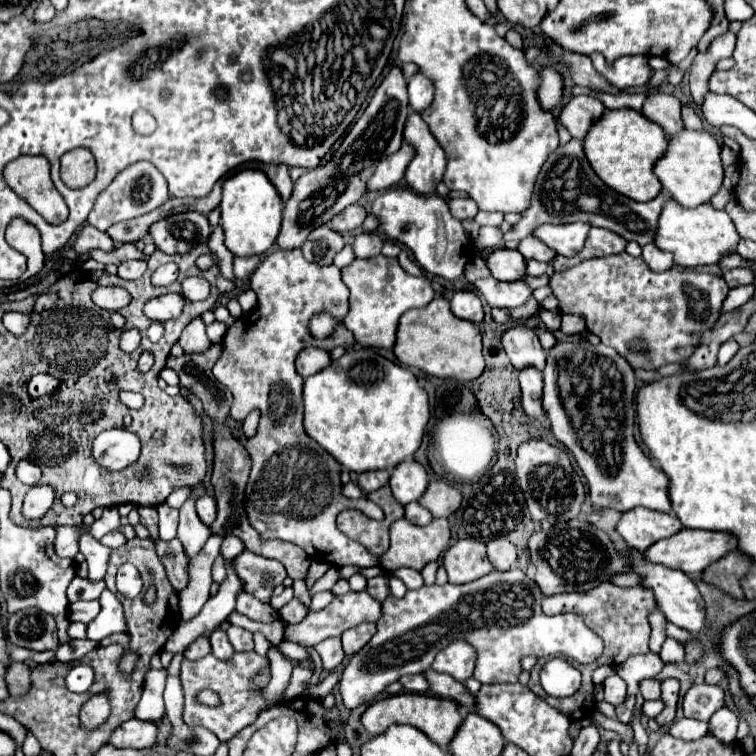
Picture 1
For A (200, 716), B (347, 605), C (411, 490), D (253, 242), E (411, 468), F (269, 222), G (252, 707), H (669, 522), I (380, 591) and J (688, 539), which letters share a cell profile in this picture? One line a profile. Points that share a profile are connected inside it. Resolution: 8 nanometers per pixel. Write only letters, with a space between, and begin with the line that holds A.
A G
B
C E
D F
H
I
J

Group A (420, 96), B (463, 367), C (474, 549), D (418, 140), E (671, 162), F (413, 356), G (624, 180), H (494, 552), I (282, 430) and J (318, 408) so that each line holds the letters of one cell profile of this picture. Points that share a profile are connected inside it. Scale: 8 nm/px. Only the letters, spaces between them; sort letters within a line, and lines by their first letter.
A
B F
C
D
E
G
H
I
J

